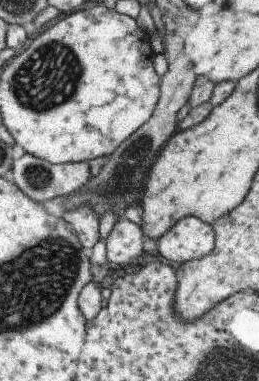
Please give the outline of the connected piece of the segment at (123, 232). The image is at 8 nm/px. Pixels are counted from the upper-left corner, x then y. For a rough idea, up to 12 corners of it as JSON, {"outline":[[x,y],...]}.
{"outline":[[118,220],[106,240],[108,264],[128,266],[142,254],[142,228]]}

